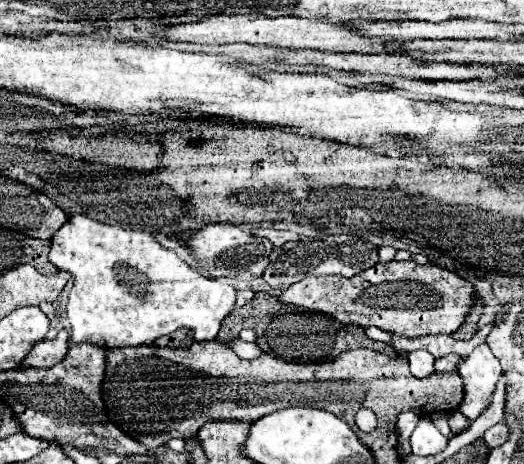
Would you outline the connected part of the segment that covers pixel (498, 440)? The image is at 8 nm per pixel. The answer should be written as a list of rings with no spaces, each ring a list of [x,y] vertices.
[[[504,422],[490,428],[490,446],[488,448],[496,448],[496,446],[504,444],[506,440],[508,440],[508,426]]]

